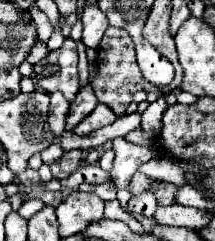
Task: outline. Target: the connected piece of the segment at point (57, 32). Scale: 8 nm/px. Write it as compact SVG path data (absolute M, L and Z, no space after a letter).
M60 16L60 20L58 20L58 26L54 28L54 32L52 32L50 40L46 42L50 50L56 50L56 48L60 48L60 46L62 46L62 40L64 40L64 36L62 36L62 26L64 26L64 16Z

